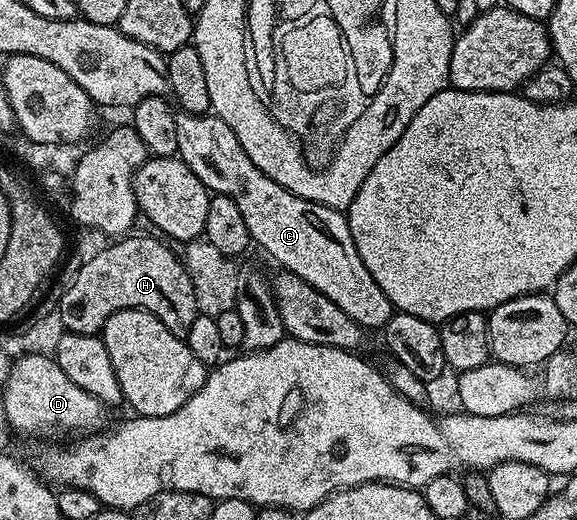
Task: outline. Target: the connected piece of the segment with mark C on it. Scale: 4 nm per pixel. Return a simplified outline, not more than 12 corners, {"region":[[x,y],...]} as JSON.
{"region":[[211,112],[179,158],[253,243],[369,331],[392,319],[345,211],[294,196]]}

